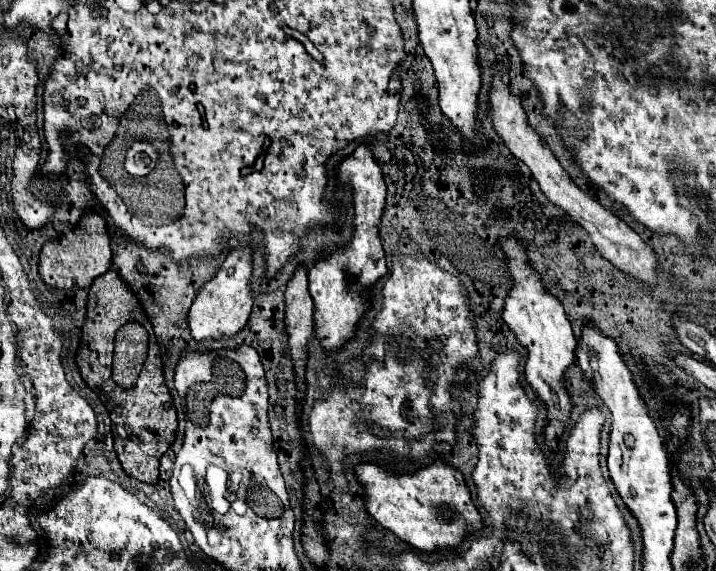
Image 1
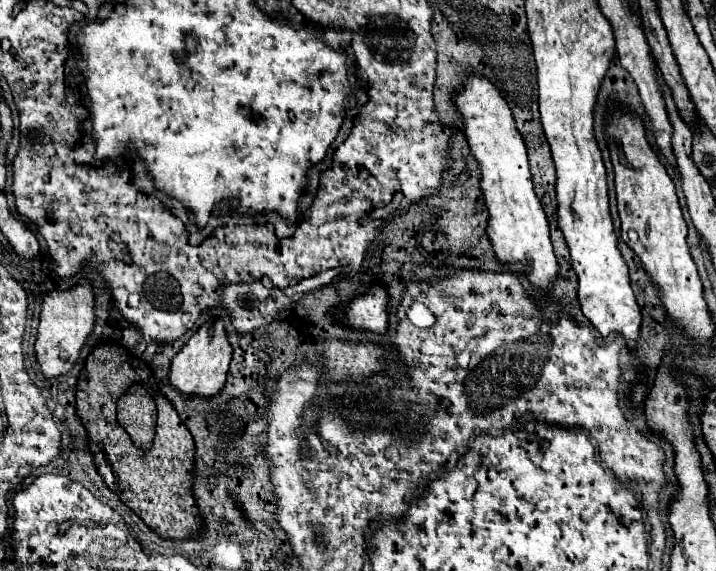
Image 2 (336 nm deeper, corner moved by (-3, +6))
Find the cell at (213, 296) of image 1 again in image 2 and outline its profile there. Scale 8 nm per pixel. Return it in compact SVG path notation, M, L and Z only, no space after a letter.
M200 326L198 332L186 342L186 346L174 356L170 368L170 384L184 394L200 394L212 396L218 394L224 386L226 372L232 360L232 346L228 342L228 334L224 326Z

